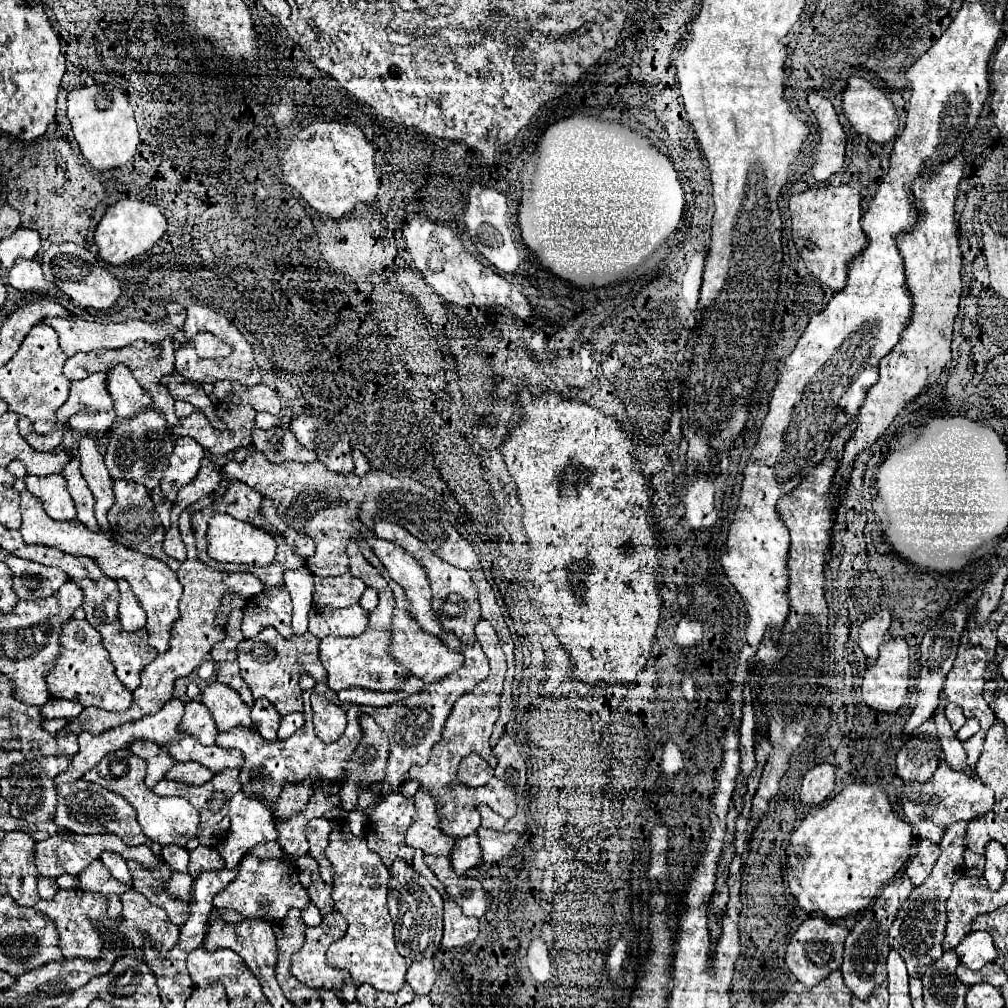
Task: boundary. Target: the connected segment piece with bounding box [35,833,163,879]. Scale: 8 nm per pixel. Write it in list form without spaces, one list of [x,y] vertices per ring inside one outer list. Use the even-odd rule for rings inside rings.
[[[53,835],[41,843],[37,843],[35,847],[35,865],[37,865],[37,871],[39,871],[39,877],[59,877],[63,873],[69,873],[69,875],[77,875],[81,873],[91,861],[99,859],[103,851],[113,851],[113,853],[119,853],[125,861],[137,861],[141,867],[145,869],[161,869],[163,861],[161,857],[157,857],[147,845],[139,845],[139,847],[129,847],[121,841],[121,837],[117,835],[67,835],[67,837],[61,837],[61,835]]]

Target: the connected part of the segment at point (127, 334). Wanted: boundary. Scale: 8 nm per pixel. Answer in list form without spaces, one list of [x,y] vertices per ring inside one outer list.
[[[45,319],[47,325],[51,325],[57,335],[59,335],[59,341],[61,341],[61,347],[63,351],[67,353],[67,357],[79,353],[79,351],[95,351],[95,349],[119,349],[119,347],[127,347],[131,345],[133,341],[145,341],[145,343],[157,343],[157,341],[163,341],[167,337],[175,339],[177,343],[185,343],[187,337],[185,337],[185,331],[171,325],[171,323],[165,323],[165,321],[143,321],[143,319],[133,319],[133,321],[127,321],[127,323],[87,323],[83,319]]]

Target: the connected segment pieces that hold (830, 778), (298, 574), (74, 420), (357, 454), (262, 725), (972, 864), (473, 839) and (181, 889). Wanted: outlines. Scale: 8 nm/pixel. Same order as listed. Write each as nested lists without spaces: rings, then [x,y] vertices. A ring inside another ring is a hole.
[[[815,765],[807,771],[801,785],[801,801],[805,805],[821,805],[835,787],[835,767],[833,765]]]
[[[307,567],[285,571],[285,585],[293,601],[293,633],[303,635],[307,631],[307,613],[313,605],[313,575]]]
[[[101,411],[93,415],[75,415],[69,419],[71,429],[81,433],[105,433],[111,429],[113,411]]]
[[[353,451],[353,461],[355,461],[355,475],[365,475],[367,469],[371,469],[369,461],[365,459],[365,455],[361,451]]]
[[[257,699],[255,705],[251,707],[251,717],[263,739],[277,741],[277,729],[281,725],[281,715],[275,711],[275,707],[269,701]]]
[[[965,851],[965,867],[967,867],[967,875],[981,875],[983,873],[983,865],[985,865],[985,857],[977,855],[973,851]]]
[[[471,833],[469,837],[455,841],[455,847],[451,853],[451,865],[457,875],[479,865],[481,861],[483,861],[483,857],[481,857],[481,847],[477,843],[477,833]]]
[[[173,871],[171,877],[165,881],[165,893],[171,895],[173,899],[179,899],[179,901],[185,901],[185,903],[189,903],[191,887],[193,887],[193,877],[189,873]]]

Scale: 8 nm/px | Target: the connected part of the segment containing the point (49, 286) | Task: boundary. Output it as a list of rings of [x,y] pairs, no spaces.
[[[17,259],[13,263],[13,267],[7,273],[7,281],[13,289],[19,291],[43,291],[43,293],[51,293],[55,289],[53,283],[49,283],[43,273],[41,273],[41,265],[39,261],[31,259]]]

